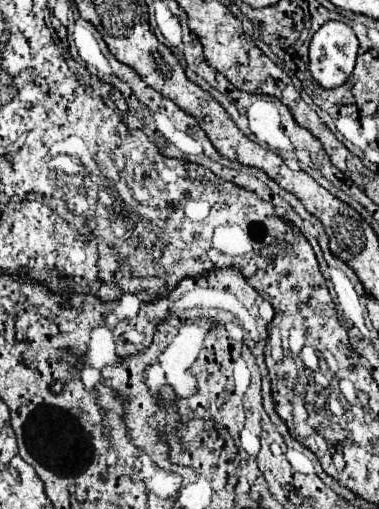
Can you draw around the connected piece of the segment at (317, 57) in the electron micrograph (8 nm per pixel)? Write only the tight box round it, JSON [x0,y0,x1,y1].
[310,22,358,86]

